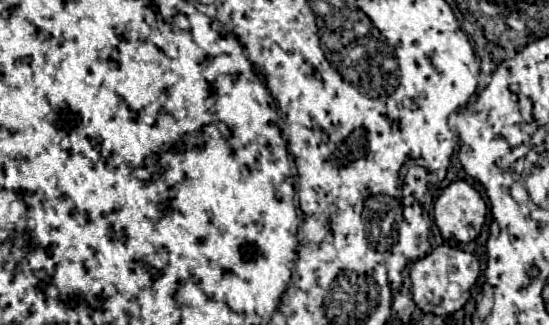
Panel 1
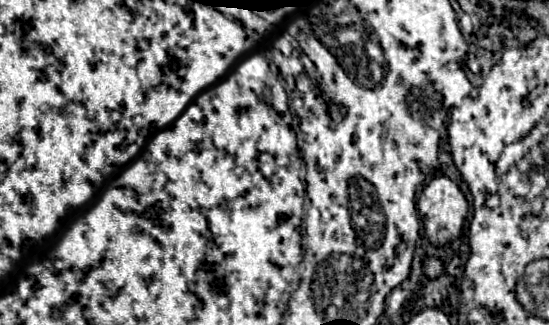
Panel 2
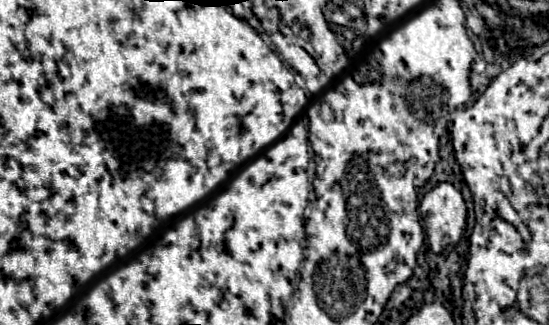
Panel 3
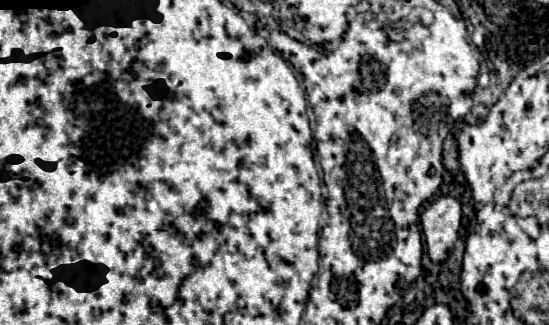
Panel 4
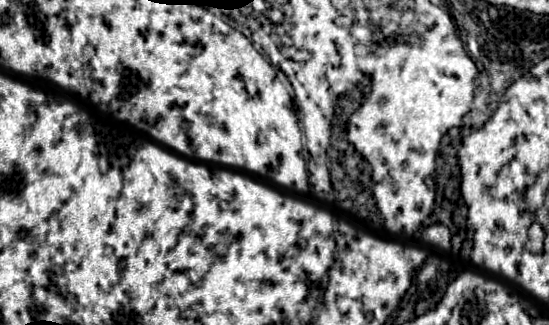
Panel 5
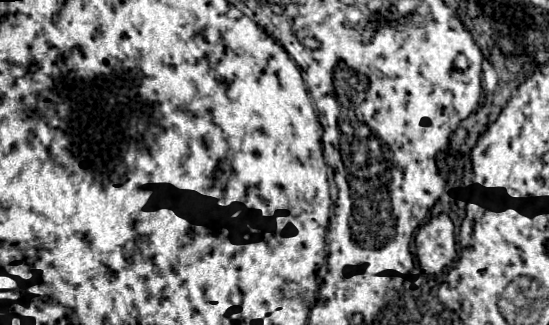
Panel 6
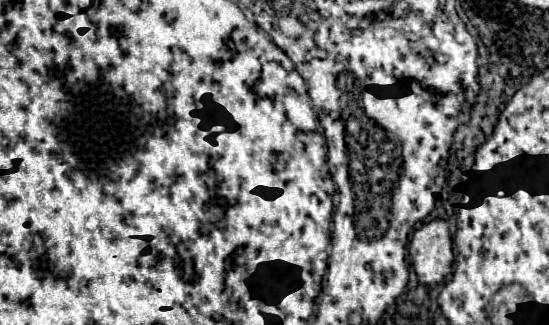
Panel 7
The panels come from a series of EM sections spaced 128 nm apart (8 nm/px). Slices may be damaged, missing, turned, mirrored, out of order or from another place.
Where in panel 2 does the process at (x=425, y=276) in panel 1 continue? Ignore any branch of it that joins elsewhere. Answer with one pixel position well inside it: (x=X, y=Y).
(x=433, y=267)

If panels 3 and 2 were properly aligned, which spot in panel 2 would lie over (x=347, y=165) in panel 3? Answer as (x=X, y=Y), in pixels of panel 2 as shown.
(x=343, y=167)

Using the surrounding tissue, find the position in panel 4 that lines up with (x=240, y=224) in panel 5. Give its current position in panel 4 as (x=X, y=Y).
(x=231, y=237)

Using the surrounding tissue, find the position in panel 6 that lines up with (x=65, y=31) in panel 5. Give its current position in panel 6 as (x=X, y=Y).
(x=73, y=16)

